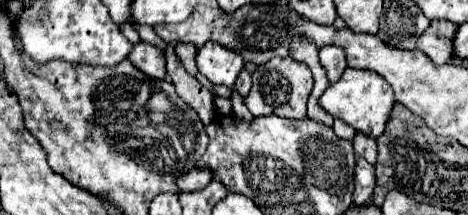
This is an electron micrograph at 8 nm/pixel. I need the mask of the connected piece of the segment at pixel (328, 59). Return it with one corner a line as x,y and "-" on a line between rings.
332,47
320,49
320,63
326,69
330,83
340,81
344,69
348,67
348,65
344,65
344,53
340,53
340,49
332,49

